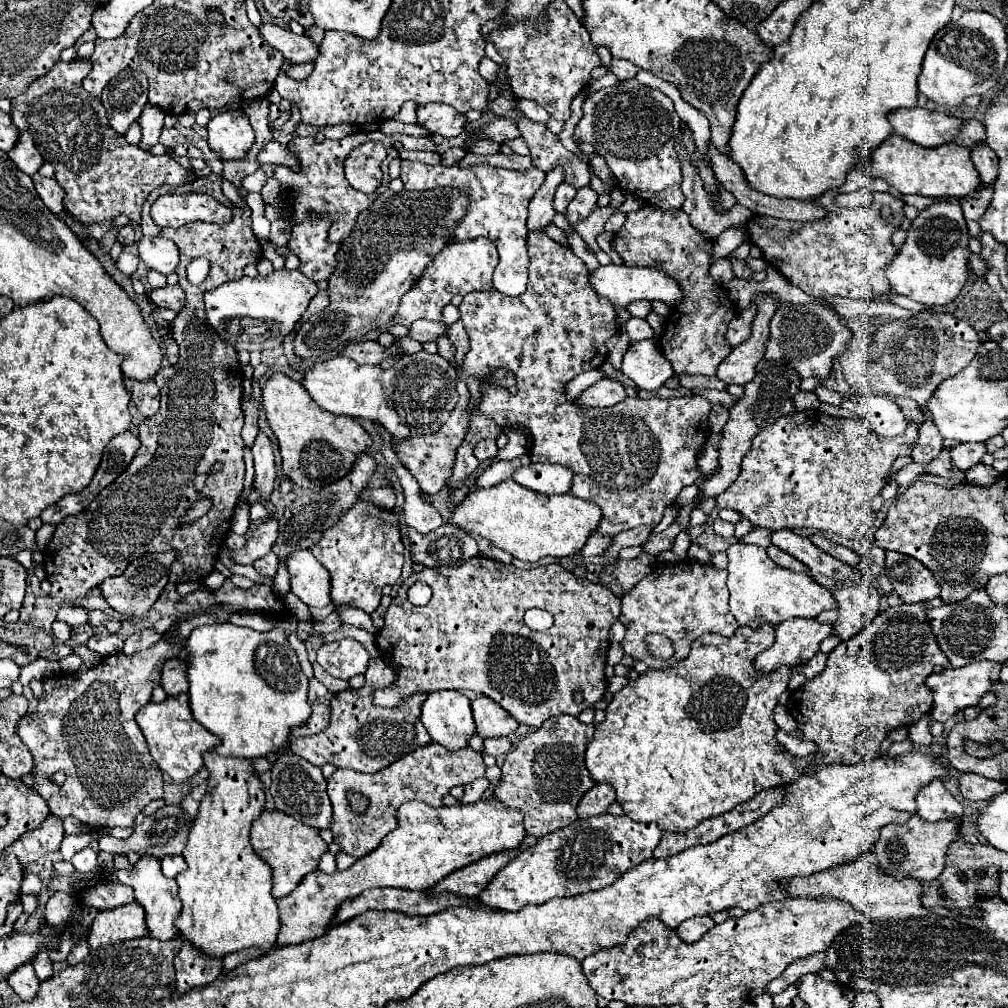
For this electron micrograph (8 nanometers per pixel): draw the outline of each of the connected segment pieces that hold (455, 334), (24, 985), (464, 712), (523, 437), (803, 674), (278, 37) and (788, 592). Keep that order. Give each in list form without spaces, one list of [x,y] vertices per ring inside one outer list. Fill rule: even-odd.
[[[456,321],[454,325],[450,325],[446,329],[446,335],[452,341],[452,345],[456,347],[456,365],[460,365],[464,359],[464,353],[468,351],[468,335],[464,331],[464,323]]]
[[[26,963],[26,965],[20,965],[18,969],[14,969],[14,973],[10,973],[10,977],[6,977],[6,981],[24,1001],[30,1001],[36,995],[38,985],[40,985],[40,981],[36,979],[36,973],[32,969],[32,963]]]
[[[454,689],[430,693],[428,699],[422,703],[420,719],[432,741],[446,745],[452,751],[468,745],[470,735],[476,731],[470,699]]]
[[[506,427],[504,433],[508,435],[508,445],[498,451],[496,459],[512,459],[518,455],[524,455],[529,450],[527,431],[522,427]]]
[[[816,653],[812,659],[808,659],[808,661],[804,661],[804,663],[798,663],[798,665],[792,665],[792,667],[790,667],[790,669],[792,669],[792,677],[790,677],[788,689],[794,691],[794,689],[798,689],[800,685],[804,685],[806,679],[812,679],[812,677],[816,677],[818,673],[822,673],[824,663],[826,663],[826,657],[828,657],[826,653]]]
[[[262,23],[258,31],[290,63],[312,63],[318,57],[318,47],[304,35],[294,35],[290,29],[286,31],[274,23]]]
[[[734,543],[726,551],[728,555],[728,589],[730,589],[730,611],[736,617],[738,625],[750,625],[750,627],[760,627],[762,623],[782,623],[784,619],[790,617],[816,617],[824,609],[836,609],[836,601],[832,599],[830,589],[822,589],[816,581],[810,581],[810,575],[806,573],[794,573],[790,569],[784,569],[776,565],[768,553],[766,547],[756,547],[756,545],[744,545],[744,543]]]

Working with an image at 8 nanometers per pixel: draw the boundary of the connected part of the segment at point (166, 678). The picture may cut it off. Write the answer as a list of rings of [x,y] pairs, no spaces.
[[[170,659],[162,667],[162,683],[168,697],[178,697],[180,693],[188,691],[188,679],[186,679],[186,663],[180,659]]]

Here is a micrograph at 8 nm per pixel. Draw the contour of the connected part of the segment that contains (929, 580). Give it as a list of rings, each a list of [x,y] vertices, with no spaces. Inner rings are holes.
[[[886,551],[886,577],[904,603],[930,601],[940,593],[934,575],[918,559],[906,557],[904,553]]]

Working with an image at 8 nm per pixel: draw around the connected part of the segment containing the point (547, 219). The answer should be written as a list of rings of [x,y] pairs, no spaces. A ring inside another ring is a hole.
[[[562,167],[546,173],[546,179],[542,183],[542,187],[534,193],[532,201],[530,201],[530,215],[528,215],[528,231],[542,231],[548,223],[552,223],[552,217],[554,217],[554,207],[552,207],[552,201],[554,201],[554,191],[556,187],[562,183],[562,177],[566,173],[562,173]]]

